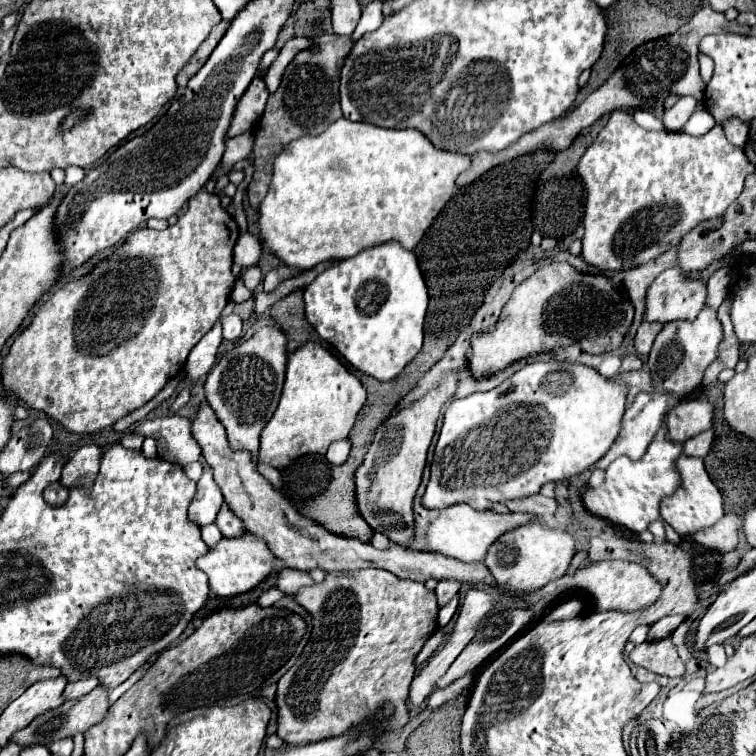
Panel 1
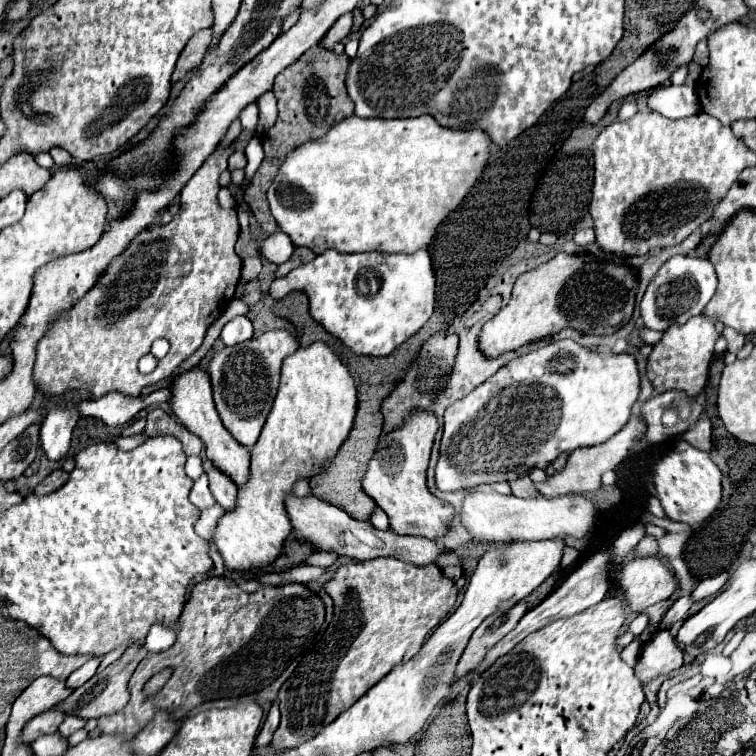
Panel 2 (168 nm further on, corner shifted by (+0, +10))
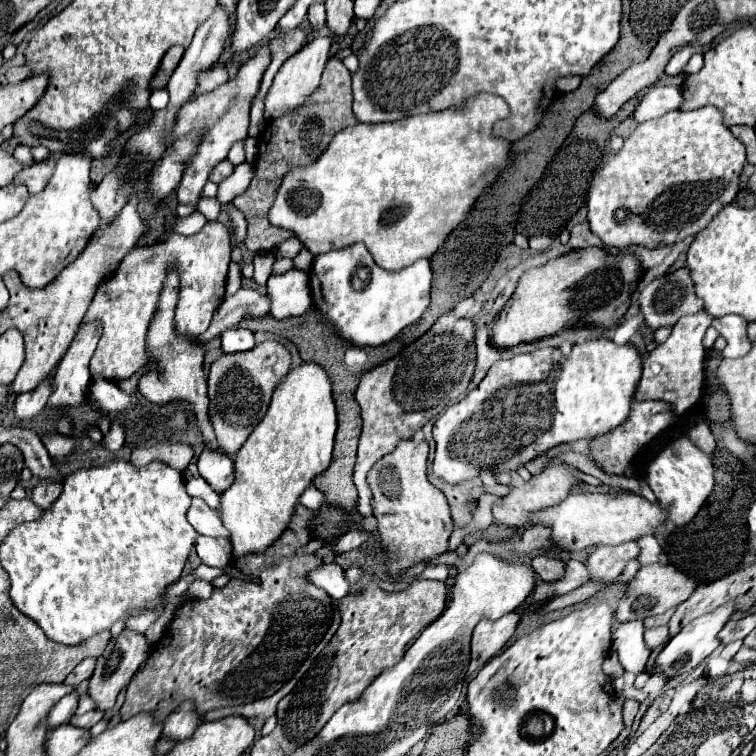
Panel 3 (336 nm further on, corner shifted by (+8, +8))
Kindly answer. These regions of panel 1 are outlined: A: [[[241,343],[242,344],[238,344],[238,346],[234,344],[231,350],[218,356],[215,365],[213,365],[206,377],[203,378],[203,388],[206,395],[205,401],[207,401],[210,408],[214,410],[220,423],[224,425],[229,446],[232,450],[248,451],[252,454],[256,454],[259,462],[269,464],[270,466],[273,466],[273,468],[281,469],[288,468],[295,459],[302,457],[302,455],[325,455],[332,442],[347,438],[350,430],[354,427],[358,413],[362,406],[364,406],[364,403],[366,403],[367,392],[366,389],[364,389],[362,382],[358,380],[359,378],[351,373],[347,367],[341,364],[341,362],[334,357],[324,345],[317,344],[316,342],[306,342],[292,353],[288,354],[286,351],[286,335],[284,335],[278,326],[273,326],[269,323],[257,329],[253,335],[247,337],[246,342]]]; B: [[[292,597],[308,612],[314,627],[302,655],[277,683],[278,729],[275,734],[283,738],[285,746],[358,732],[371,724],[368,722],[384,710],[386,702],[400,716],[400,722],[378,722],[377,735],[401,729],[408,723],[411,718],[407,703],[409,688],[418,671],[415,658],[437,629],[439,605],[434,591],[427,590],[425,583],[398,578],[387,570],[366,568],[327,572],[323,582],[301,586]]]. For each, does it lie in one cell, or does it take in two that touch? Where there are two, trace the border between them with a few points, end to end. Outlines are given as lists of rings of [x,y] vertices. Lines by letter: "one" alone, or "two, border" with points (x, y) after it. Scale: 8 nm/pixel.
A: two, border (288, 354), (286, 356), (284, 380), (278, 403), (272, 416), (262, 427), (256, 454)
B: one

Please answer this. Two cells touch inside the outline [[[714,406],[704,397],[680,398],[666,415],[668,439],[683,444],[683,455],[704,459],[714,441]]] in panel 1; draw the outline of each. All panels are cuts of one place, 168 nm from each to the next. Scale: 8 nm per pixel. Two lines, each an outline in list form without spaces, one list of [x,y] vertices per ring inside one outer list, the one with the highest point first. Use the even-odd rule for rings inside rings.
[[[704,397],[680,398],[666,415],[668,439],[683,444],[689,438],[713,429],[714,406]]]
[[[714,429],[706,430],[683,443],[683,455],[704,459],[714,441]]]

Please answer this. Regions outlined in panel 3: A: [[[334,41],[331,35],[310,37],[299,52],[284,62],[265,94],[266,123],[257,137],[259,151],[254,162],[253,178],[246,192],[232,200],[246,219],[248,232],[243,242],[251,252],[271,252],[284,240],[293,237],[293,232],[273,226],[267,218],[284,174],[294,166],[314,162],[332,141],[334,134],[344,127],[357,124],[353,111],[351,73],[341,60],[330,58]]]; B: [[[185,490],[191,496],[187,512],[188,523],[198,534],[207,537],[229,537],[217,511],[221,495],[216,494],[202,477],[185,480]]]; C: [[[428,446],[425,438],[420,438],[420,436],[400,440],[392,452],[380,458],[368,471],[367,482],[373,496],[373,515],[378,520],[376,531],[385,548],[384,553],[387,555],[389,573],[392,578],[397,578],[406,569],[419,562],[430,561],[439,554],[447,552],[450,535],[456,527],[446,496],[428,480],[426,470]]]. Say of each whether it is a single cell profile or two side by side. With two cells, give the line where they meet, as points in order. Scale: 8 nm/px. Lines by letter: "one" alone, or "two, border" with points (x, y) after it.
A: two, border (330, 58), (324, 65), (319, 83), (299, 105), (286, 113), (266, 121)
B: two, border (191, 497), (197, 496), (210, 507), (216, 509)
C: one

